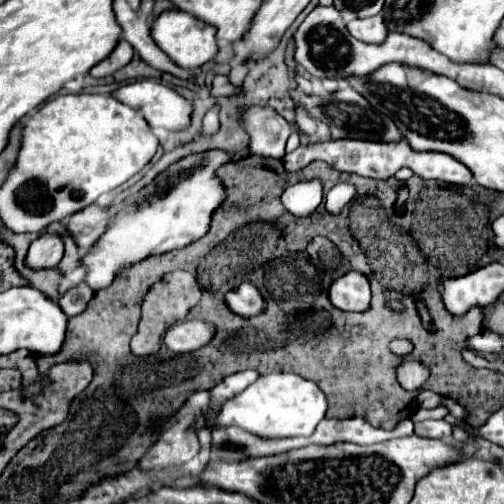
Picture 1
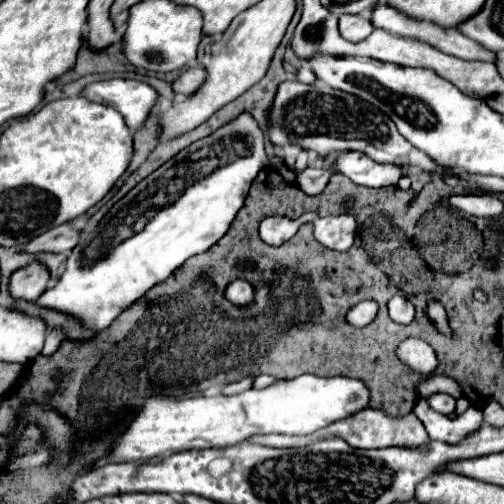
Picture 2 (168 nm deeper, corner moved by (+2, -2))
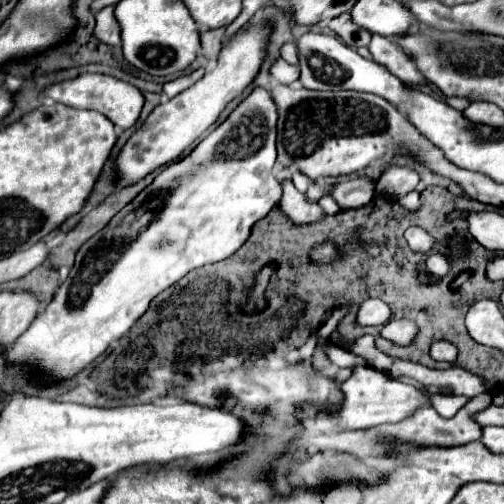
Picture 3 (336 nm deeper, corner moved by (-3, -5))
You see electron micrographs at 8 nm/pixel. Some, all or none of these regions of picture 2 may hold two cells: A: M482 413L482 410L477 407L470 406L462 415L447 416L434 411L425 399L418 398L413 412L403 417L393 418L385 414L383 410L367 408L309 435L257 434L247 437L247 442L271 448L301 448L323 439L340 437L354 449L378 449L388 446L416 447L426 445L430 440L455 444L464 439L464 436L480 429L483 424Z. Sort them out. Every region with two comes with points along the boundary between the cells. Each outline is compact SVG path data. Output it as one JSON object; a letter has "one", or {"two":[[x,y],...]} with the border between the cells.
{"A":{"two":[[413,411],[413,414],[422,423],[425,433],[431,439]]}}

